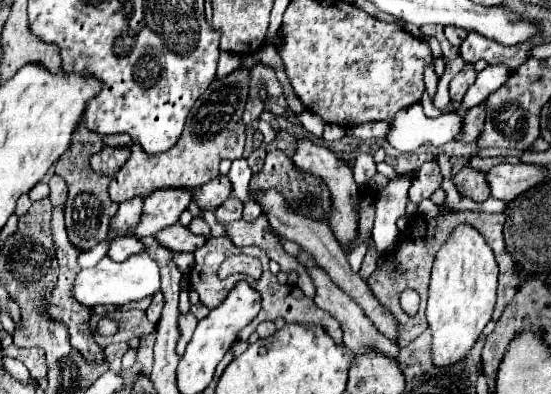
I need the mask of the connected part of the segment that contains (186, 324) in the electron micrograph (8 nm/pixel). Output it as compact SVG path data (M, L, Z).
M180 313L178 315L178 327L180 327L180 339L178 339L178 353L182 355L184 349L186 349L186 343L190 341L194 329L196 329L196 323L198 319L192 315L192 313Z

